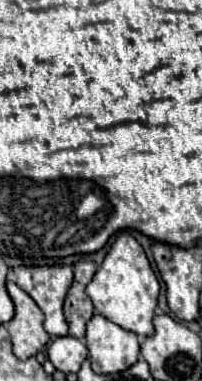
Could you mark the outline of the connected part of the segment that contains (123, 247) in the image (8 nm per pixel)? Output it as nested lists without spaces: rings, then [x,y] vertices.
[[[128,232],[118,234],[104,262],[98,266],[94,278],[86,286],[86,294],[90,296],[96,312],[116,322],[118,326],[136,332],[140,338],[150,336],[150,332],[154,332],[152,318],[154,318],[154,308],[158,304],[158,292],[160,292],[160,284],[150,268],[150,262],[142,246]]]

